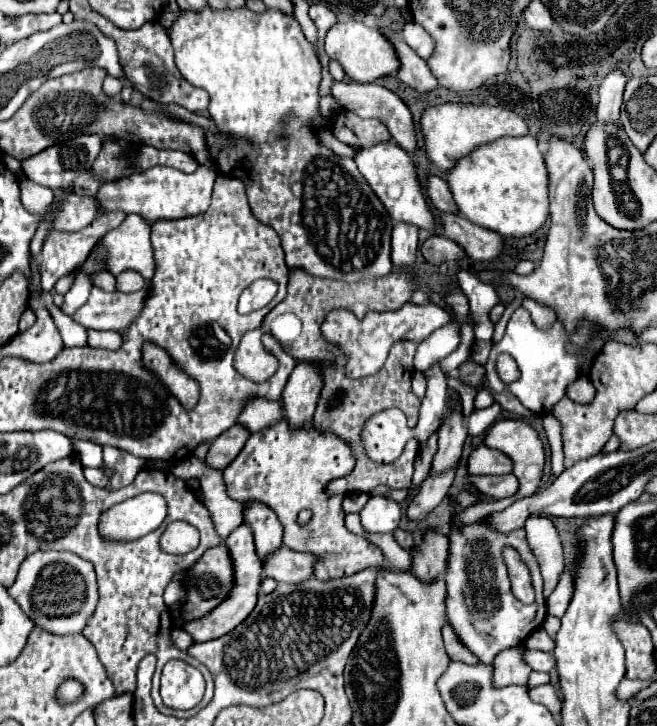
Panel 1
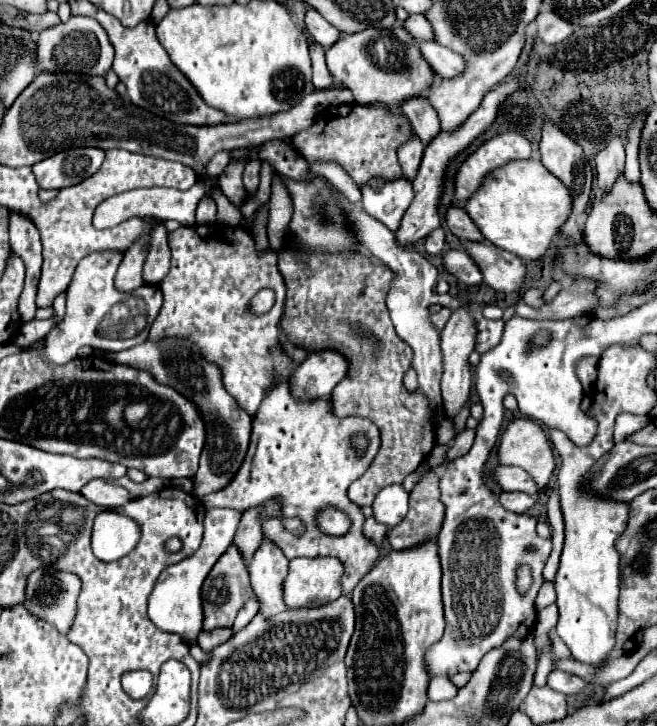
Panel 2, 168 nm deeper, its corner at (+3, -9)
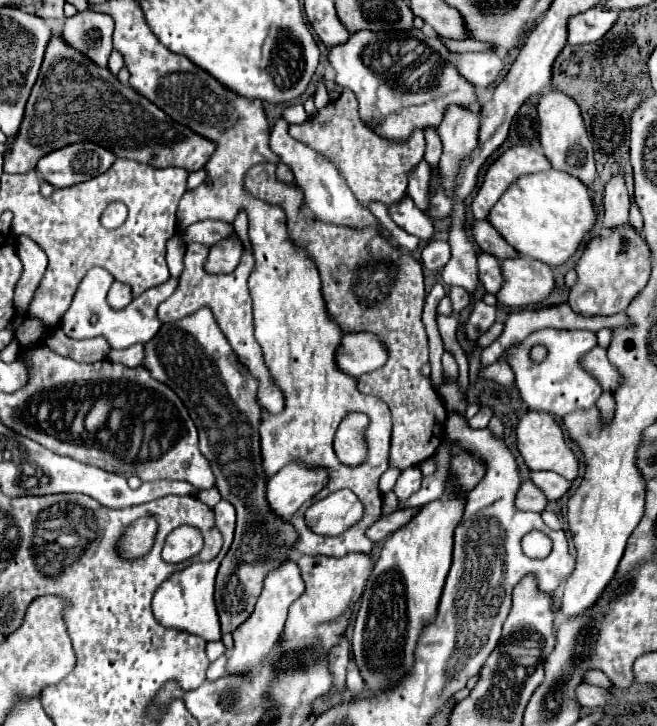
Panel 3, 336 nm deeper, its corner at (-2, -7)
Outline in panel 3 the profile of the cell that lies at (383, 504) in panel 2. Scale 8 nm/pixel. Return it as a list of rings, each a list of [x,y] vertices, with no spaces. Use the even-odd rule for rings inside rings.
[[[418,465],[402,471],[402,475],[398,477],[398,481],[394,485],[394,493],[396,493],[398,501],[406,501],[412,493],[416,493],[420,489],[420,483],[422,483],[422,473],[420,473]]]

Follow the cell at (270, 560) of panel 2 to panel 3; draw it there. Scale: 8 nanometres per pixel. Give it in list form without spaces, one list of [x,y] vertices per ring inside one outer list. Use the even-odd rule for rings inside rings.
[[[286,561],[282,563],[276,571],[268,573],[268,577],[264,579],[264,591],[256,603],[254,613],[250,615],[250,619],[246,623],[242,623],[234,633],[234,649],[228,657],[228,673],[230,675],[252,675],[256,671],[262,669],[270,649],[276,645],[284,623],[286,623],[286,615],[288,615],[288,607],[304,593],[304,581],[300,577],[300,569],[294,561]]]

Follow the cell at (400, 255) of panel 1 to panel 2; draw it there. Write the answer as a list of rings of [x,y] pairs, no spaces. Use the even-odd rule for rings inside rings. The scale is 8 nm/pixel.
[[[505,81],[505,83],[501,83],[497,89],[489,91],[489,93],[483,97],[479,109],[477,109],[475,113],[471,113],[469,119],[465,119],[465,123],[463,123],[461,127],[457,127],[457,131],[441,131],[441,133],[425,147],[419,173],[417,173],[417,177],[413,179],[415,199],[413,199],[411,207],[405,211],[403,221],[401,221],[401,227],[395,231],[397,243],[401,243],[401,247],[411,247],[411,245],[415,245],[417,241],[421,241],[423,237],[427,237],[433,229],[437,229],[437,227],[441,225],[441,219],[439,219],[439,213],[437,213],[437,203],[439,203],[439,197],[441,197],[441,191],[443,191],[443,175],[445,175],[447,163],[449,163],[457,153],[461,153],[475,137],[479,137],[479,133],[483,133],[483,131],[495,121],[497,107],[499,107],[501,101],[505,101],[513,91],[517,91],[517,87],[519,87],[517,81]]]

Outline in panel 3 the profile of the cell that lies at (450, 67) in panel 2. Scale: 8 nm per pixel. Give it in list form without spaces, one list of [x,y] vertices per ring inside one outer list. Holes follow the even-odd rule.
[[[488,51],[488,53],[454,53],[452,63],[460,71],[460,75],[466,77],[476,87],[492,85],[504,69],[504,59],[492,51]]]

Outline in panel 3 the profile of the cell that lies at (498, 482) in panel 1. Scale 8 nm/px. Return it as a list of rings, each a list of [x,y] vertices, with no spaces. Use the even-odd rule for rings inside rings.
[[[532,481],[522,483],[518,497],[516,497],[516,507],[522,511],[544,511],[548,505],[546,495],[542,493],[542,489],[538,489]]]

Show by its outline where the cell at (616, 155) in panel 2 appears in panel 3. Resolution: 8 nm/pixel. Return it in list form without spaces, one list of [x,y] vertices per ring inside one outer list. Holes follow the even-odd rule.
[[[620,175],[612,177],[610,183],[606,183],[604,191],[604,227],[606,229],[616,229],[618,225],[628,223],[628,193],[624,187],[624,179]]]

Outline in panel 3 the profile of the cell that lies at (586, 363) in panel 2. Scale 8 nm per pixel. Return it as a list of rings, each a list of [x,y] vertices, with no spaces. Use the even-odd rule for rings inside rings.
[[[594,347],[590,353],[586,353],[582,365],[600,381],[604,391],[614,391],[618,383],[622,383],[622,375],[618,375],[614,365],[606,357],[606,349],[602,347]]]

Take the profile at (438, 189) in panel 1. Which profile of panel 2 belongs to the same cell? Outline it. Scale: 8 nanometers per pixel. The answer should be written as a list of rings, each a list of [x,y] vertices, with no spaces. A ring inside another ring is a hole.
[[[449,207],[445,213],[447,227],[451,233],[459,239],[473,239],[473,241],[483,241],[483,235],[475,227],[475,223],[469,219],[469,215],[461,207]]]

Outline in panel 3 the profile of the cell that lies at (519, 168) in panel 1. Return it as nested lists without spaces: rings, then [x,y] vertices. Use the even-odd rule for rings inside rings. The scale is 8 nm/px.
[[[544,171],[520,177],[494,205],[490,223],[520,253],[546,265],[566,263],[582,245],[598,219],[590,189],[564,171]]]

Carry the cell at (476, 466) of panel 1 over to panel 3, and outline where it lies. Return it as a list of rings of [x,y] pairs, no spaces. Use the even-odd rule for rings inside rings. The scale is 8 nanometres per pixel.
[[[534,471],[530,481],[534,485],[538,485],[550,501],[558,501],[570,489],[570,481],[566,481],[564,477],[560,477],[554,471]]]

